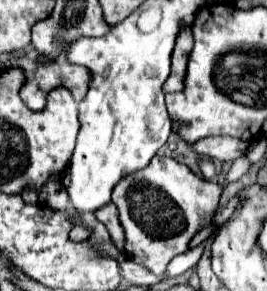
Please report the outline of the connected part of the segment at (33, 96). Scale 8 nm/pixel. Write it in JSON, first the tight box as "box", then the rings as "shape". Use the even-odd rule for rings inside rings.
{"box":[20,58,90,110],"shape":[[[30,58],[30,84],[24,84],[20,90],[20,98],[30,110],[42,110],[46,106],[46,96],[56,86],[66,86],[74,94],[76,102],[80,102],[90,84],[88,68],[70,62],[54,62],[48,66],[40,66]]]}

